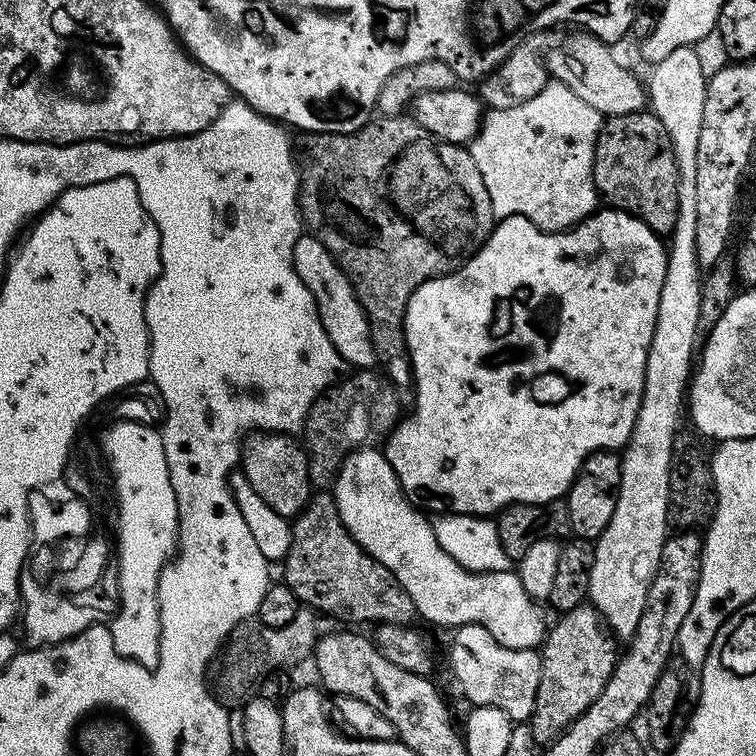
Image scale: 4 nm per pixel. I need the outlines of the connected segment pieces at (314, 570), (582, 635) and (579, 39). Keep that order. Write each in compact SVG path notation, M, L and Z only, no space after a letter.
M324 490L313 495L304 507L304 511L291 521L292 541L286 558L282 561L284 568L283 583L298 594L301 605L307 606L317 613L325 612L336 620L345 620L345 625L356 626L359 620L372 620L376 624L411 625L417 619L414 602L410 602L410 594L402 590L398 578L372 557L361 544L346 530L342 518L338 514L336 497L331 491Z
M582 603L574 610L563 613L559 619L553 628L551 625L547 629L539 649L542 674L530 723L540 746L562 735L564 729L569 728L588 709L590 702L602 694L618 659L617 641L591 603Z
M583 30L577 33L577 36L566 37L552 53L547 53L549 77L574 90L574 94L578 94L582 102L594 106L594 110L598 110L601 117L641 111L646 104L646 88L641 77L635 71L618 66L610 58L610 50L604 41Z

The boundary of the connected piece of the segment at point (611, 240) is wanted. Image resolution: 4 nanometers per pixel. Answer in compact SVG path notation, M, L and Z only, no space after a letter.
M611 206L605 207L603 210L593 212L592 215L587 216L581 223L577 224L575 228L569 228L563 232L544 232L538 226L534 226L534 222L530 222L526 218L508 216L493 227L492 233L488 235L488 241L458 271L422 282L422 286L418 286L413 290L410 302L406 306L404 337L408 343L408 357L412 359L412 379L414 381L414 389L416 388L416 409L413 410L412 416L405 415L397 423L388 439L382 445L384 457L390 462L398 482L403 486L404 495L413 504L427 510L429 513L455 514L459 517L471 516L473 518L491 517L493 514L507 508L510 504L550 504L554 500L561 499L567 493L577 470L591 452L620 450L627 445L630 434L634 430L634 422L638 418L640 403L644 397L646 354L648 353L650 342L654 338L654 326L658 318L658 302L662 294L662 282L666 278L666 270L668 269L668 253L665 241L660 241L663 239L657 233L652 232L650 226L643 224L637 216L632 216L629 212L618 212Z

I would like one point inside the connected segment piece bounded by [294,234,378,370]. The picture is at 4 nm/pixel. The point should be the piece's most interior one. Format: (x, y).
(342, 316)

